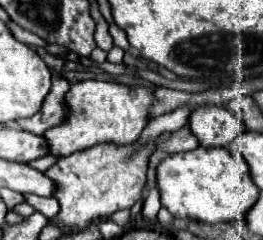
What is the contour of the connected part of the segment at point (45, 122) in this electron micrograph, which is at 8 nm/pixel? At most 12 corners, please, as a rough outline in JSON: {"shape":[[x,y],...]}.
{"shape":[[52,75],[40,111],[18,125],[34,135],[62,123],[70,85]]}

